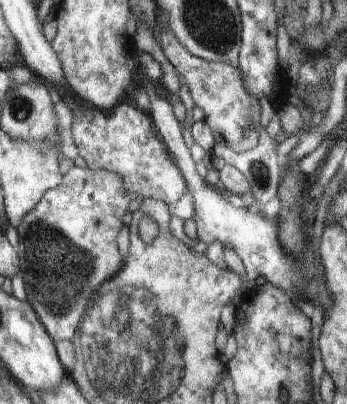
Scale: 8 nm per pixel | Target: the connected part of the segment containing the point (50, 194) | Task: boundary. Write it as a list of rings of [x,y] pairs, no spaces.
[[[73,166],[57,188],[45,192],[45,198],[41,198],[39,206],[35,206],[17,230],[27,300],[57,340],[61,360],[69,372],[73,372],[79,362],[73,340],[85,320],[89,302],[99,298],[101,286],[117,278],[127,266],[117,238],[125,226],[123,216],[131,200],[125,190],[125,180],[119,174]]]

